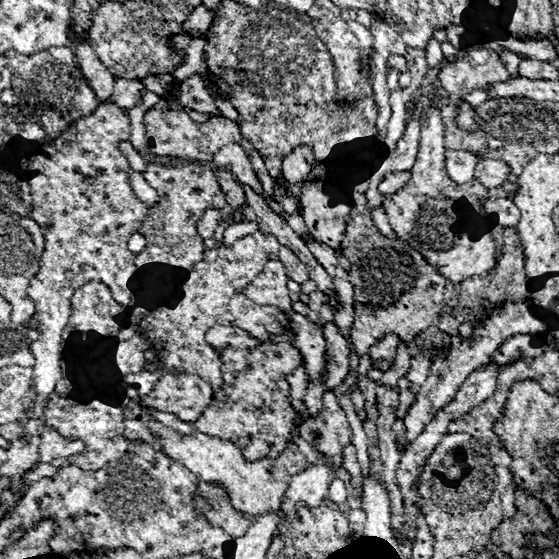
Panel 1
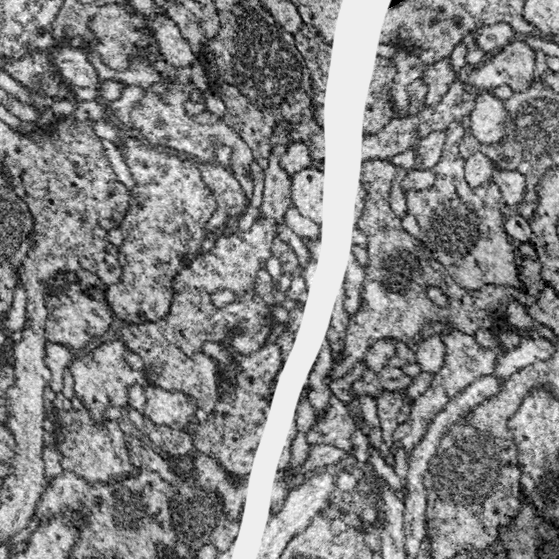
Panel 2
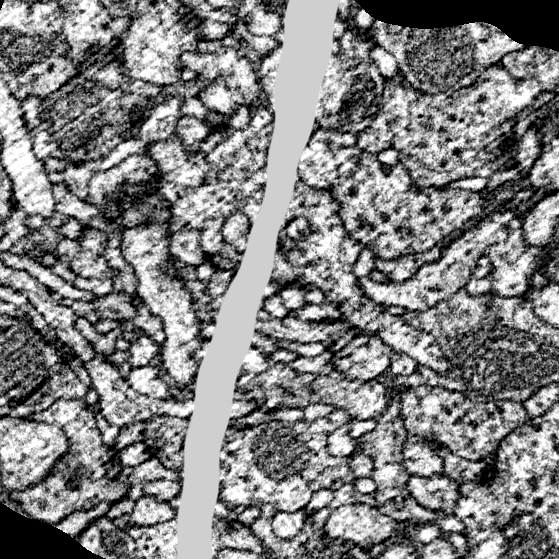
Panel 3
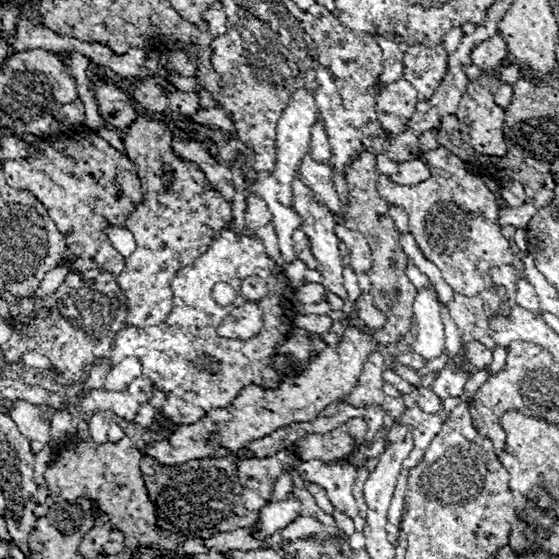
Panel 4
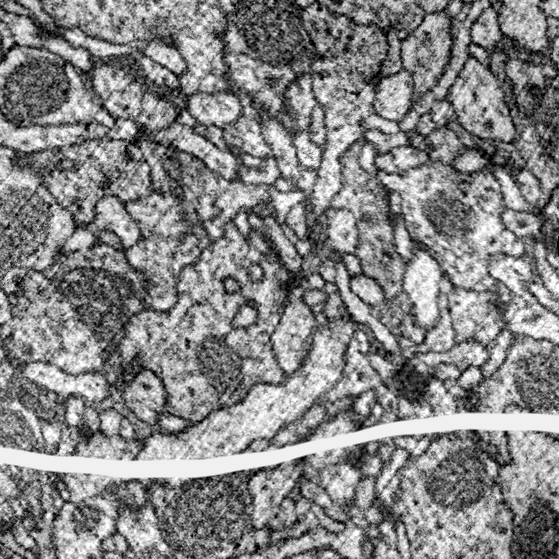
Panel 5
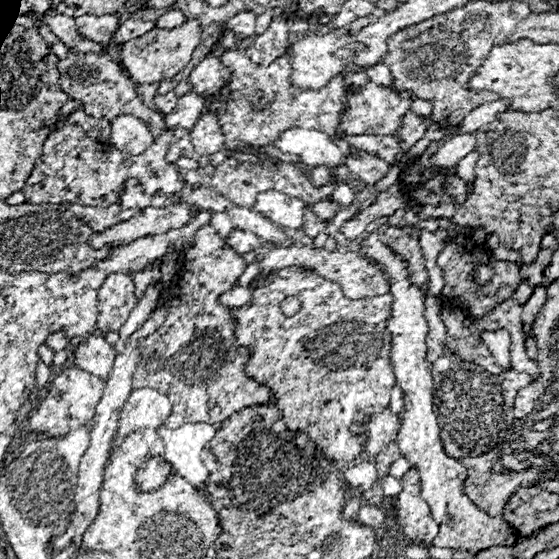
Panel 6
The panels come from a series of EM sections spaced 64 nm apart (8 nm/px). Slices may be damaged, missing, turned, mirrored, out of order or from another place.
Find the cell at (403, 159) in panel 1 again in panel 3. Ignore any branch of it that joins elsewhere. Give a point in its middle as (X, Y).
(361, 467)

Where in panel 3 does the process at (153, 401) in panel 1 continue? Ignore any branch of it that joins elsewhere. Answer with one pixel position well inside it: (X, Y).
(190, 131)

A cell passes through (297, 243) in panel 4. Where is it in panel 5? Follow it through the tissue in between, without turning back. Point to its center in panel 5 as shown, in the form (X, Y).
(296, 218)

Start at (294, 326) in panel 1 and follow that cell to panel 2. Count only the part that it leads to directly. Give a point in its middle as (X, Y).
(287, 342)

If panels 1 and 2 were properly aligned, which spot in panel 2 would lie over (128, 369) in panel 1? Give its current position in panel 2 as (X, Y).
(118, 376)

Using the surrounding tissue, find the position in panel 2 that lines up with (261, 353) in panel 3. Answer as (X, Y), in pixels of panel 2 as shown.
(368, 284)

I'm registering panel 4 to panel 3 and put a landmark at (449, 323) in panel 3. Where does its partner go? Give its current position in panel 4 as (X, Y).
(259, 113)

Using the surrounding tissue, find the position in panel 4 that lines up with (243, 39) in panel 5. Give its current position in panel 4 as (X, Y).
(247, 48)

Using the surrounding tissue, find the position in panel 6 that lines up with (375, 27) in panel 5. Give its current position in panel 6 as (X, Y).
(55, 139)

